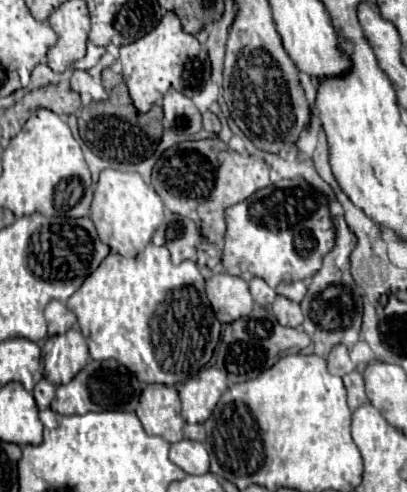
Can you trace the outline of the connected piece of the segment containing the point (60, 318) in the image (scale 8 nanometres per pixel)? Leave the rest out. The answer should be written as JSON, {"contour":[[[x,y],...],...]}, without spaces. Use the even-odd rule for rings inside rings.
{"contour":[[[52,301],[46,307],[46,321],[48,321],[48,333],[58,335],[72,327],[76,327],[76,315],[66,307],[62,301]]]}

